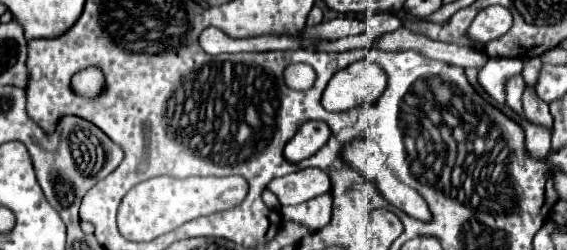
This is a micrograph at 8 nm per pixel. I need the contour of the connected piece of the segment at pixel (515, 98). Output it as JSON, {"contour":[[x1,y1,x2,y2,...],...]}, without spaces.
{"contour":[[521,75,513,77,513,81,509,81,509,85,507,85,507,93,505,93,507,105,509,105,513,111,517,111,517,113,523,113,523,107,521,107,523,89,525,89,525,81,523,81]]}

